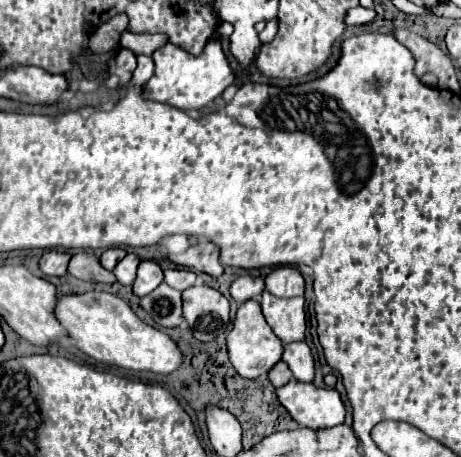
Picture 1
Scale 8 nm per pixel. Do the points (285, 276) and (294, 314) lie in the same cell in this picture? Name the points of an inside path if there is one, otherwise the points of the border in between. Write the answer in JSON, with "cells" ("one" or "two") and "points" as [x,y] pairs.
{"cells":"two","points":[[265,288],[276,297],[292,298],[304,296]]}

